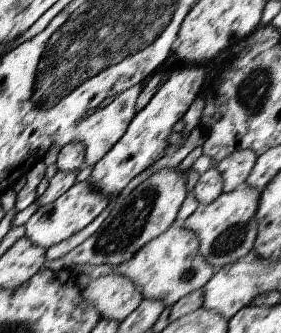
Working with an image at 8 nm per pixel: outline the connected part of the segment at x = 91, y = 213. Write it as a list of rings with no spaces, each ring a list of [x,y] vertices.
[[[75,183],[54,203],[38,207],[37,211],[25,223],[25,236],[33,245],[49,249],[63,240],[75,235],[89,225],[100,213],[107,208],[109,200],[101,191],[95,191],[89,183]]]

